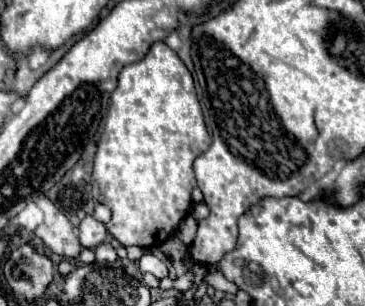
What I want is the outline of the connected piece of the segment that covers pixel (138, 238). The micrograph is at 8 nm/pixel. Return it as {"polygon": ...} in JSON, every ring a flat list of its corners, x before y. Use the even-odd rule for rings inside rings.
{"polygon":[[155,42,143,60,121,70,119,84,110,101,105,128,93,160,93,198,113,212,107,230,115,236,115,240,123,246,157,246,175,232,179,220,189,212,191,190,195,188,193,160,211,144,193,78,181,58,165,42]]}

